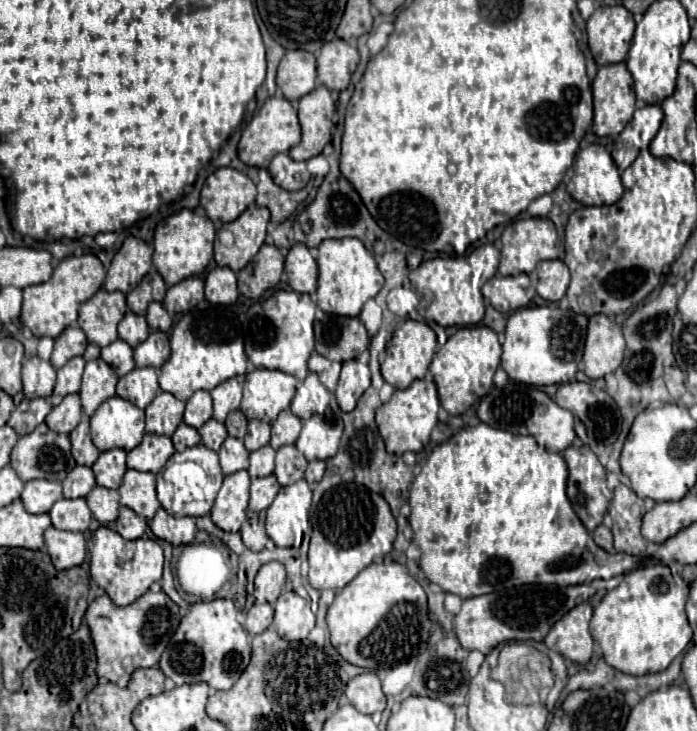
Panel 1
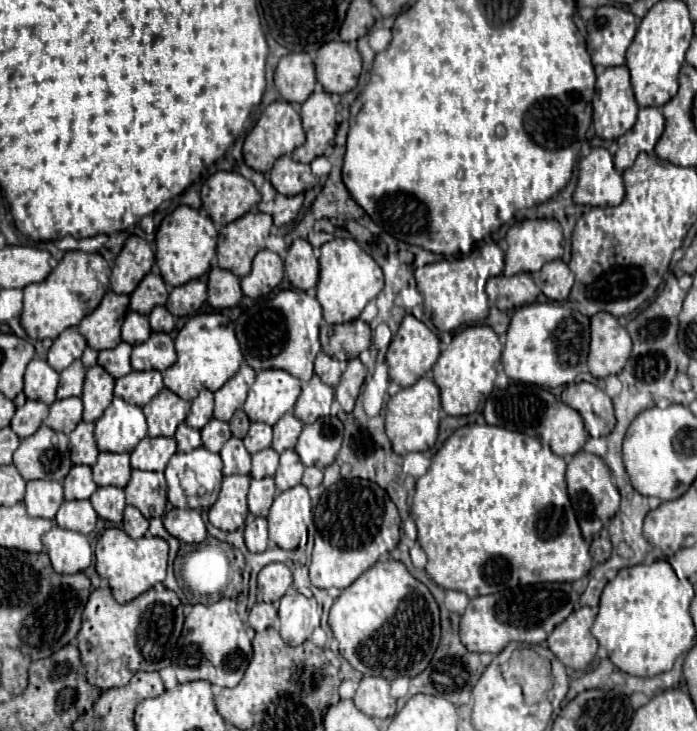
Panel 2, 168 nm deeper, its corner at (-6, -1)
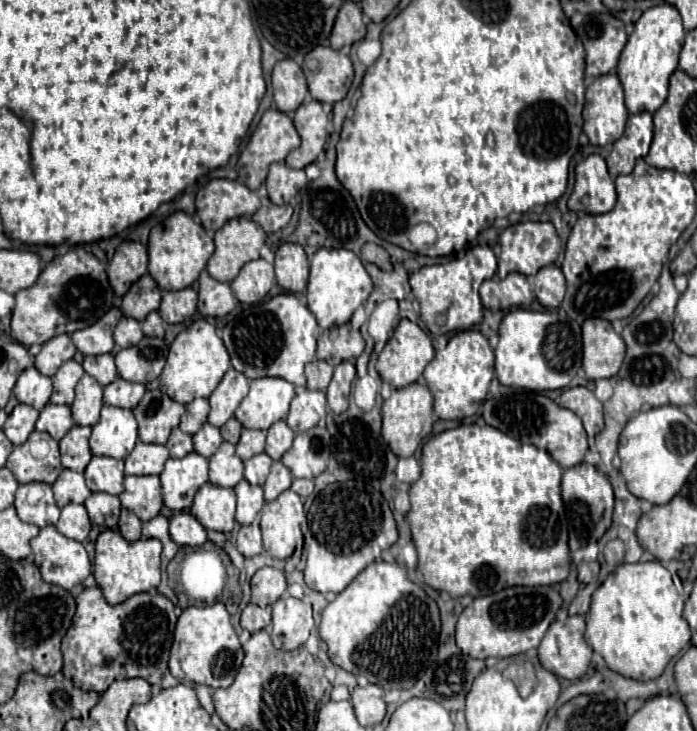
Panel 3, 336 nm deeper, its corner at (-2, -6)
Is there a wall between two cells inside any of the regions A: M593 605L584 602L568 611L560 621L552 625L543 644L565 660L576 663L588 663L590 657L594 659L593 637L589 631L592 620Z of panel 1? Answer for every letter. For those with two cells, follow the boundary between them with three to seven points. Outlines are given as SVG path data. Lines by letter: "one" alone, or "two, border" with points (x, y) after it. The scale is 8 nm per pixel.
A: one

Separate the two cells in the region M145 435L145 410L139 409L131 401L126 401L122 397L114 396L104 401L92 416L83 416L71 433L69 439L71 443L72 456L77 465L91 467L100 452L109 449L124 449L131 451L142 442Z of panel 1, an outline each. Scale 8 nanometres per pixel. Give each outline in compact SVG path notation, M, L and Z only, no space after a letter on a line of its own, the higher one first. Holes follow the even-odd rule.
M110 397L89 416L89 431L101 452L115 448L131 451L144 438L145 410L122 397Z
M83 416L77 427L69 433L69 439L72 456L74 456L77 465L91 467L96 462L96 459L98 459L101 451L92 442L89 431L89 416Z

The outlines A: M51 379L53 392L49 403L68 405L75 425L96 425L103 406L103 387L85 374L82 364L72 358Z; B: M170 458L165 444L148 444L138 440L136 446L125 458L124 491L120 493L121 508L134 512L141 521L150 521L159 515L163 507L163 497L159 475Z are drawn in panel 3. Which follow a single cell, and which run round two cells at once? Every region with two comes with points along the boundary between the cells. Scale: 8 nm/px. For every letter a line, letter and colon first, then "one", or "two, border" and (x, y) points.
A: two, border (84, 373), (75, 386), (73, 401), (69, 406)
B: two, border (125, 476), (147, 474), (156, 474), (158, 476)

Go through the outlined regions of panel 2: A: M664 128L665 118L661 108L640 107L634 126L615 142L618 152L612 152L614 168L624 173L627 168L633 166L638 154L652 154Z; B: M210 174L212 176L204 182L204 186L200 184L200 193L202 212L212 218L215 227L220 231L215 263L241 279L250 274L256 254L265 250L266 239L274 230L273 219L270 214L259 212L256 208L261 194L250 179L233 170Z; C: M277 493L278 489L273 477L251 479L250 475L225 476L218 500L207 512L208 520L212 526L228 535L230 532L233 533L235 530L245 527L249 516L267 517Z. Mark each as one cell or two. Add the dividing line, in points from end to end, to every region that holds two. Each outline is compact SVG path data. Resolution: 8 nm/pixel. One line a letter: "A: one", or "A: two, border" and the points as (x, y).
A: one
B: two, border (255, 208), (253, 207), (240, 217), (230, 221), (220, 231)
C: two, border (251, 479), (246, 497), (250, 515)

